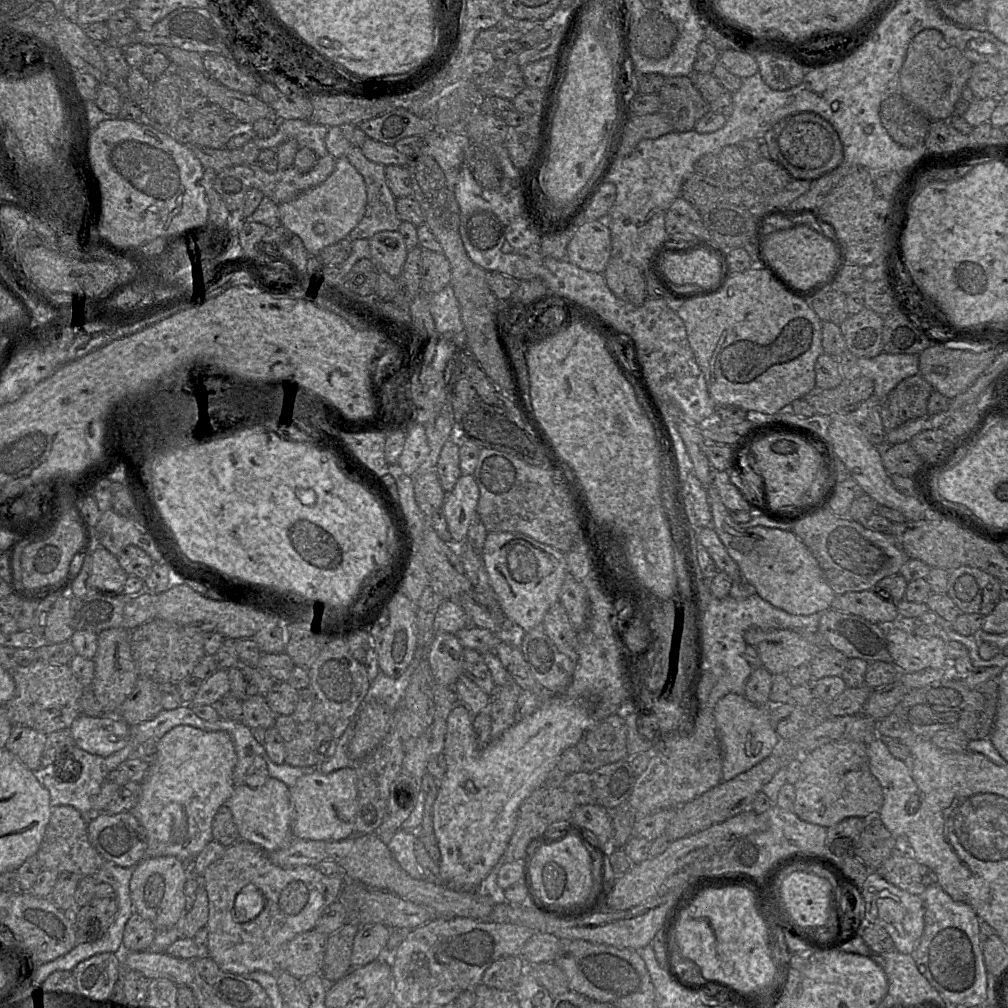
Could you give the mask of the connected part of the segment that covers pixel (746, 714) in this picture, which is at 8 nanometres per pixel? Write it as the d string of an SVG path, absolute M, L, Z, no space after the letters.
M728 693L714 707L723 763L723 781L731 780L772 754L780 737L772 727L768 708L751 703L743 694Z

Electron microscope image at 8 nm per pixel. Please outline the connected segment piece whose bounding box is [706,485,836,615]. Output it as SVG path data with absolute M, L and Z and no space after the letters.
M714 485L706 488L712 527L753 591L773 606L794 615L823 613L831 608L836 594L816 558L790 530L764 526L742 527L730 516Z

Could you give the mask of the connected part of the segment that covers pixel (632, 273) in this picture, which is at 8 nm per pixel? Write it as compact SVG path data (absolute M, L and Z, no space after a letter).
M611 257L603 272L606 284L620 300L640 306L646 300L643 273L620 257Z

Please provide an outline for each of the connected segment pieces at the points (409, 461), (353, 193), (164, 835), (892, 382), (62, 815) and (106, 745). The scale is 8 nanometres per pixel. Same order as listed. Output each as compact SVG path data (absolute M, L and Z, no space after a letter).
M414 421L404 423L402 426L406 433L406 440L397 461L397 470L407 476L412 476L428 456L430 448L424 425Z
M346 156L337 158L329 177L321 184L300 193L293 200L278 205L280 224L297 235L310 256L348 237L363 218L367 193L362 175Z
M179 725L160 738L156 747L156 758L141 782L141 796L132 812L146 833L146 857L174 856L188 863L213 840L214 816L233 793L235 785L232 775L238 760L234 743L225 731L208 732Z
M888 354L858 358L860 374L874 382L874 396L884 400L905 378L919 373L919 354Z
M69 805L52 808L51 817L36 856L42 870L57 873L72 872L81 877L96 874L105 861L89 841L86 820L78 810Z
M79 715L69 731L77 747L102 757L121 750L130 739L130 726L116 715Z

